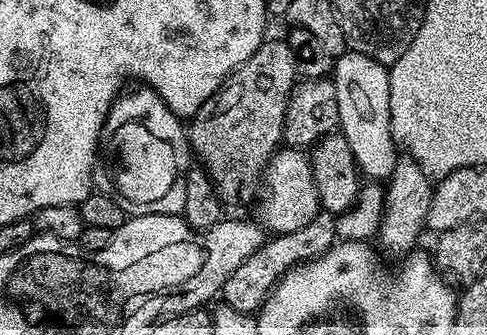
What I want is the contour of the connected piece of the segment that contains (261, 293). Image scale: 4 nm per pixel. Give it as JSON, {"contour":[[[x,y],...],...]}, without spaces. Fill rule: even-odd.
{"contour":[[[327,212],[316,214],[314,220],[310,220],[302,228],[294,228],[294,232],[269,237],[262,248],[254,252],[254,256],[242,260],[242,264],[238,264],[234,272],[230,272],[230,276],[224,281],[223,305],[238,308],[238,312],[255,315],[287,270],[311,262],[320,254],[326,253],[336,241],[336,218]]]}

